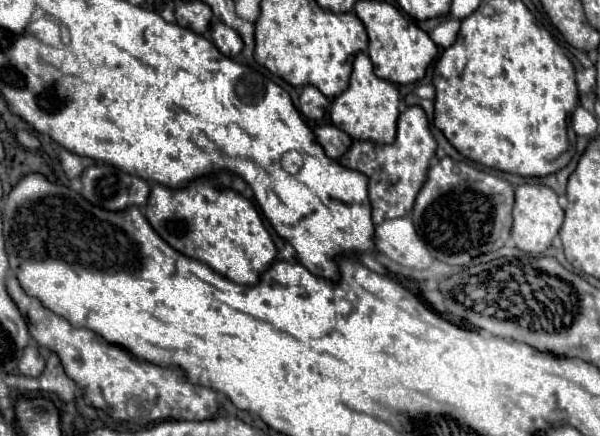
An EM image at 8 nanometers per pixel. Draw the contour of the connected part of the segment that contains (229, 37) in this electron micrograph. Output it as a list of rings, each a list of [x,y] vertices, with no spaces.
[[[214,22],[212,28],[210,28],[210,36],[212,36],[212,42],[218,46],[218,50],[222,50],[222,54],[226,58],[238,58],[238,54],[242,52],[244,48],[244,42],[240,38],[240,34],[232,28],[228,28],[226,24],[222,22]]]

